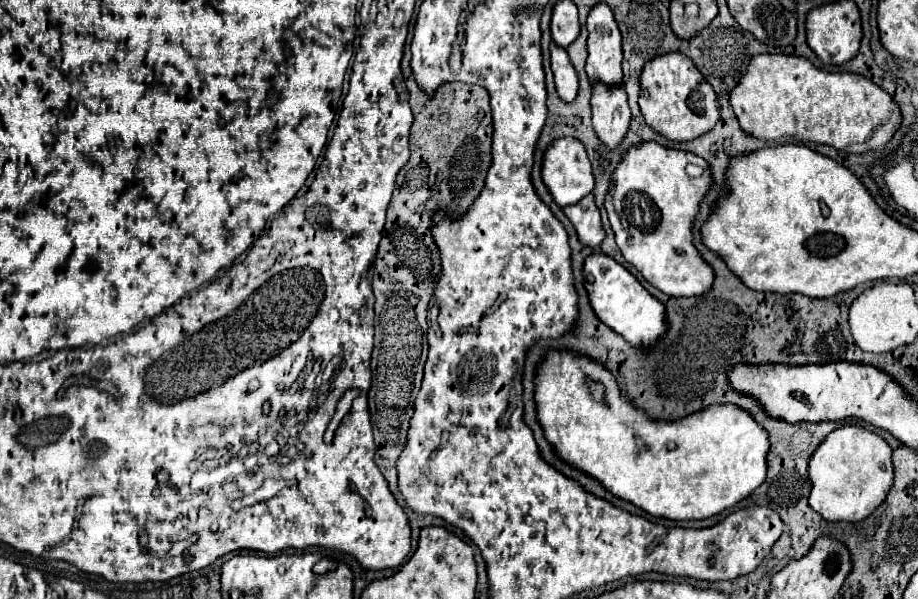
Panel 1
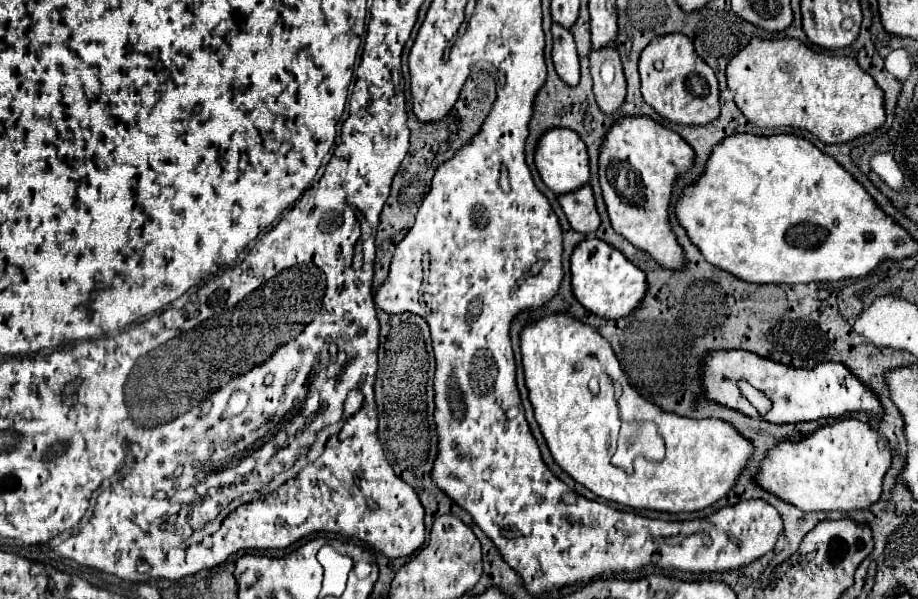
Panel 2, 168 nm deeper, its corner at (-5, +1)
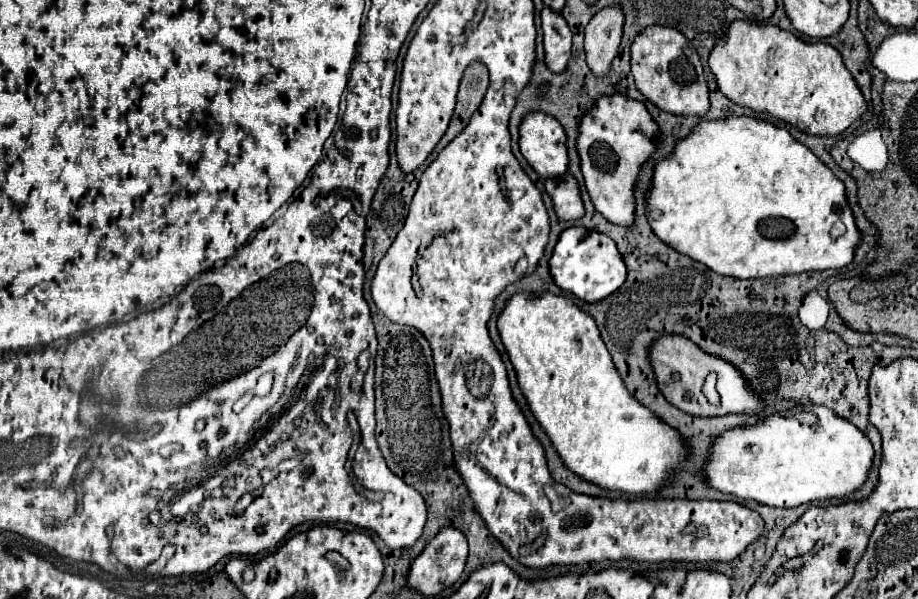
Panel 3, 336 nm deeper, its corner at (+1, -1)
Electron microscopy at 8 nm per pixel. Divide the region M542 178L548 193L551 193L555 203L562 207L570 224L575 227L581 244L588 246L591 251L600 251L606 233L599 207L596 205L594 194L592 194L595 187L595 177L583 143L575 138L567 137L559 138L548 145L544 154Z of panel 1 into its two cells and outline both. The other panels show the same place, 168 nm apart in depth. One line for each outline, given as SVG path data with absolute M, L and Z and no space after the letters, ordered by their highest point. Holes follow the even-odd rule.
M572 137L559 138L548 145L542 165L542 178L558 206L572 206L593 192L595 177L585 146Z
M594 194L585 196L572 206L564 206L562 210L570 224L575 227L581 244L588 246L591 251L600 251L606 233Z

